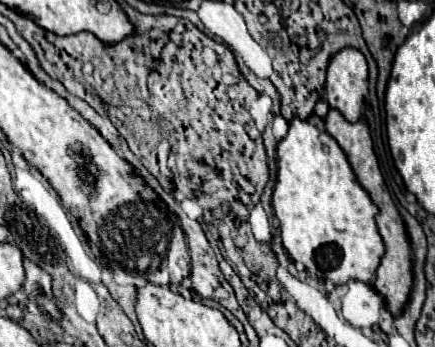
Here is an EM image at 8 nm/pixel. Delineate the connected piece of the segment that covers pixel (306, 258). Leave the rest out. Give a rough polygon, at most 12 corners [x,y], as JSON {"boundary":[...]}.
{"boundary":[[293,119],[273,189],[283,247],[371,283],[379,209],[337,141]]}

